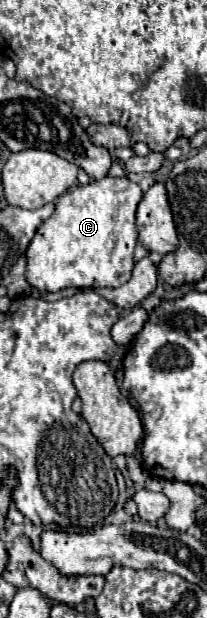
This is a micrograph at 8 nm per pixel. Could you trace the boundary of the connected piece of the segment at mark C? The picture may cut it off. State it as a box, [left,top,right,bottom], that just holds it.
[26,177,142,291]

